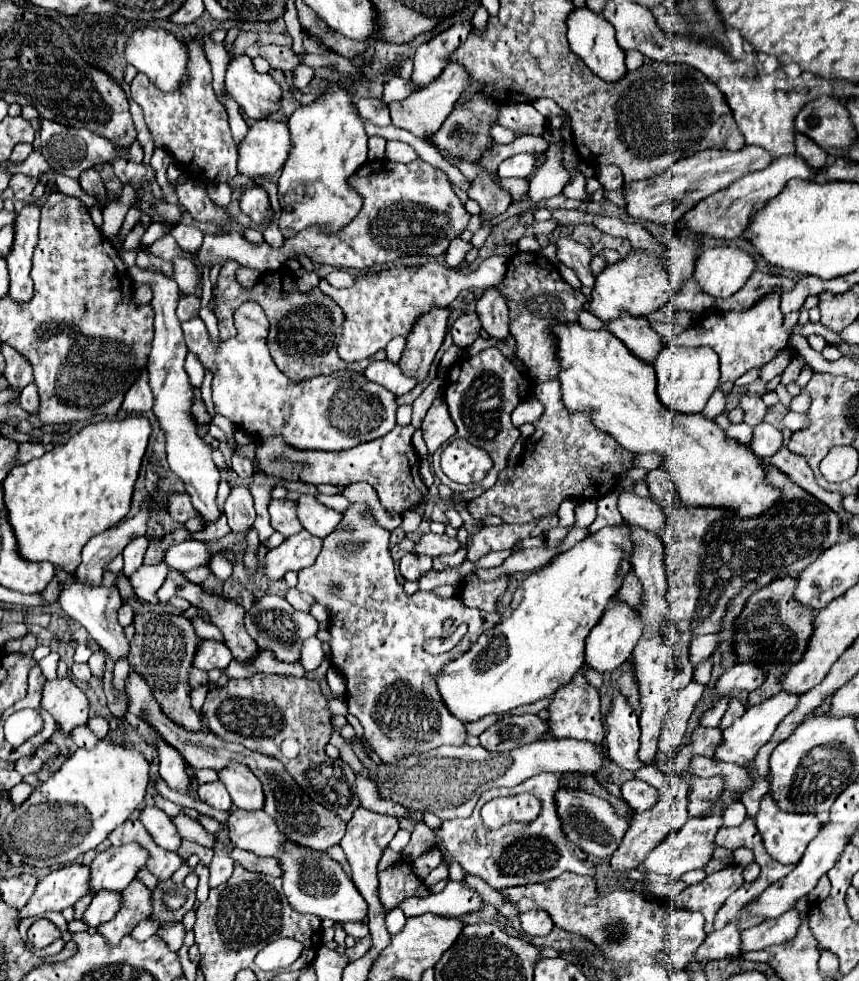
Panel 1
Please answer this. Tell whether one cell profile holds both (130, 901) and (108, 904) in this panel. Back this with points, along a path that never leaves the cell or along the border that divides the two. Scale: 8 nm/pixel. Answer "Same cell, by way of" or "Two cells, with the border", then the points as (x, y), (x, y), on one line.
Two cells, with the border (97, 928), (97, 926), (100, 926), (105, 922), (109, 922), (109, 920), (113, 919), (113, 916), (117, 915), (117, 912), (121, 907), (121, 893)

